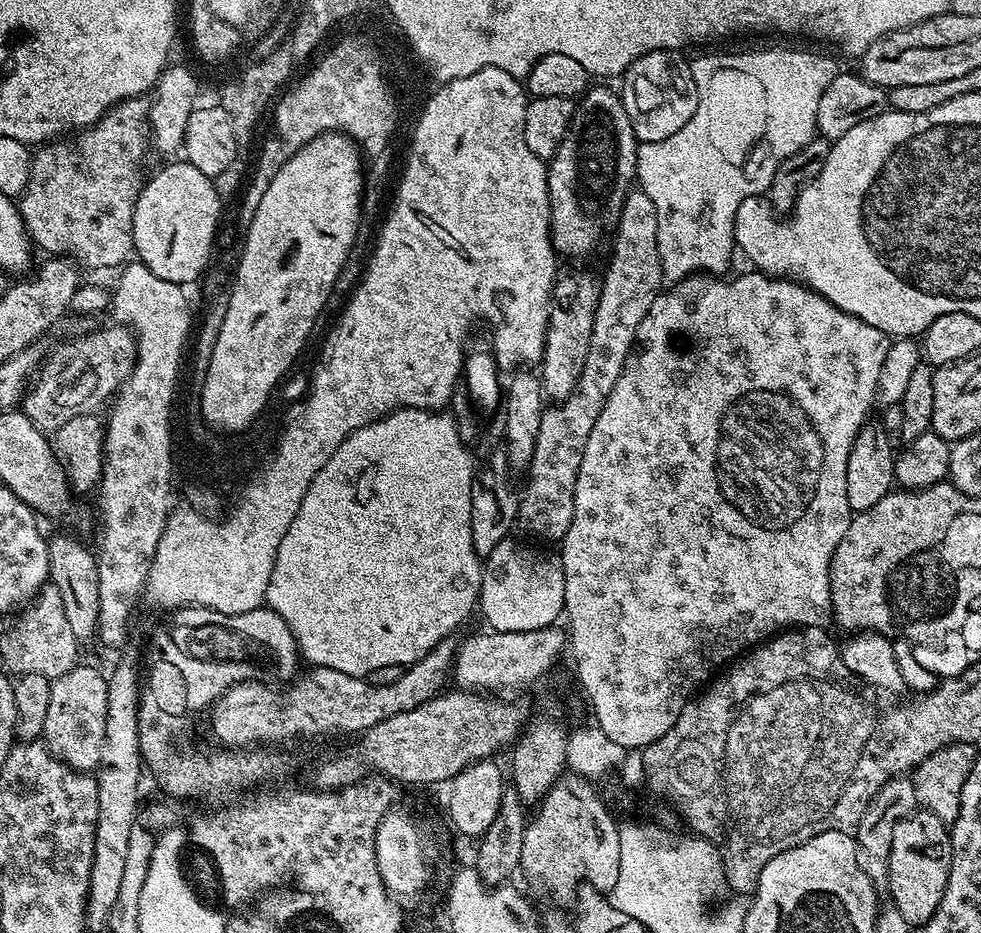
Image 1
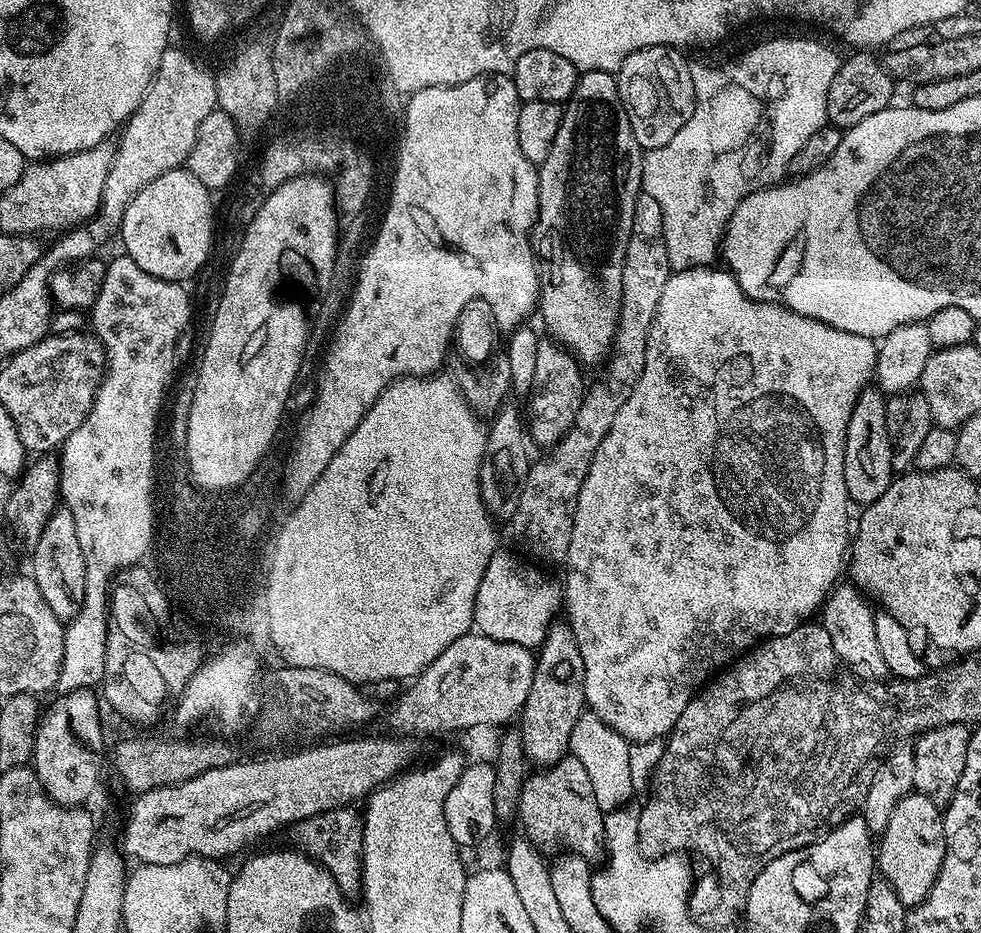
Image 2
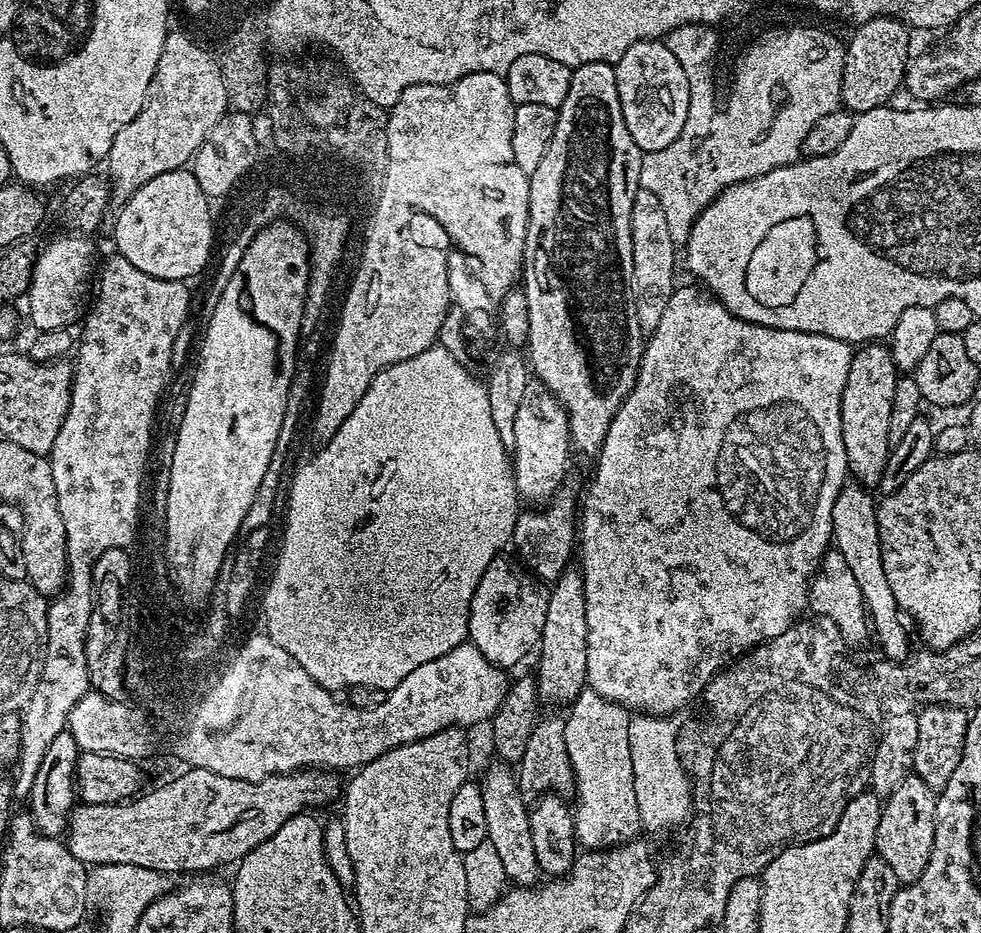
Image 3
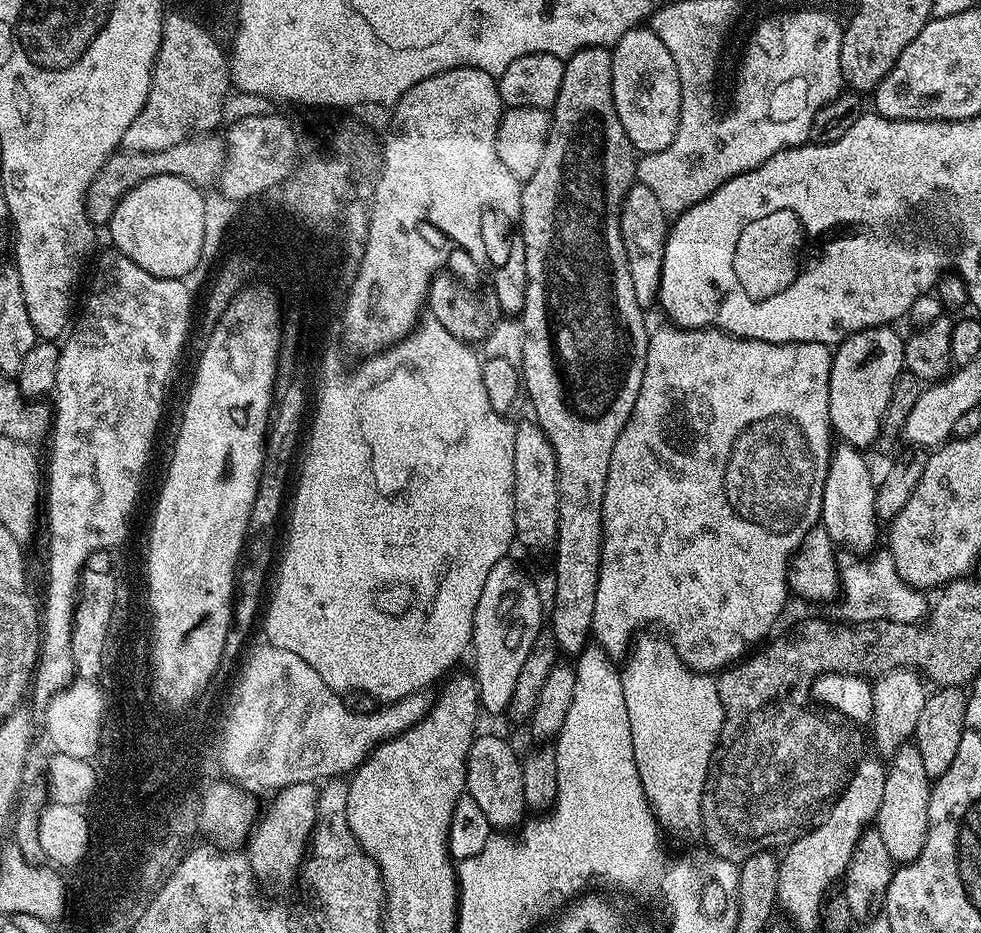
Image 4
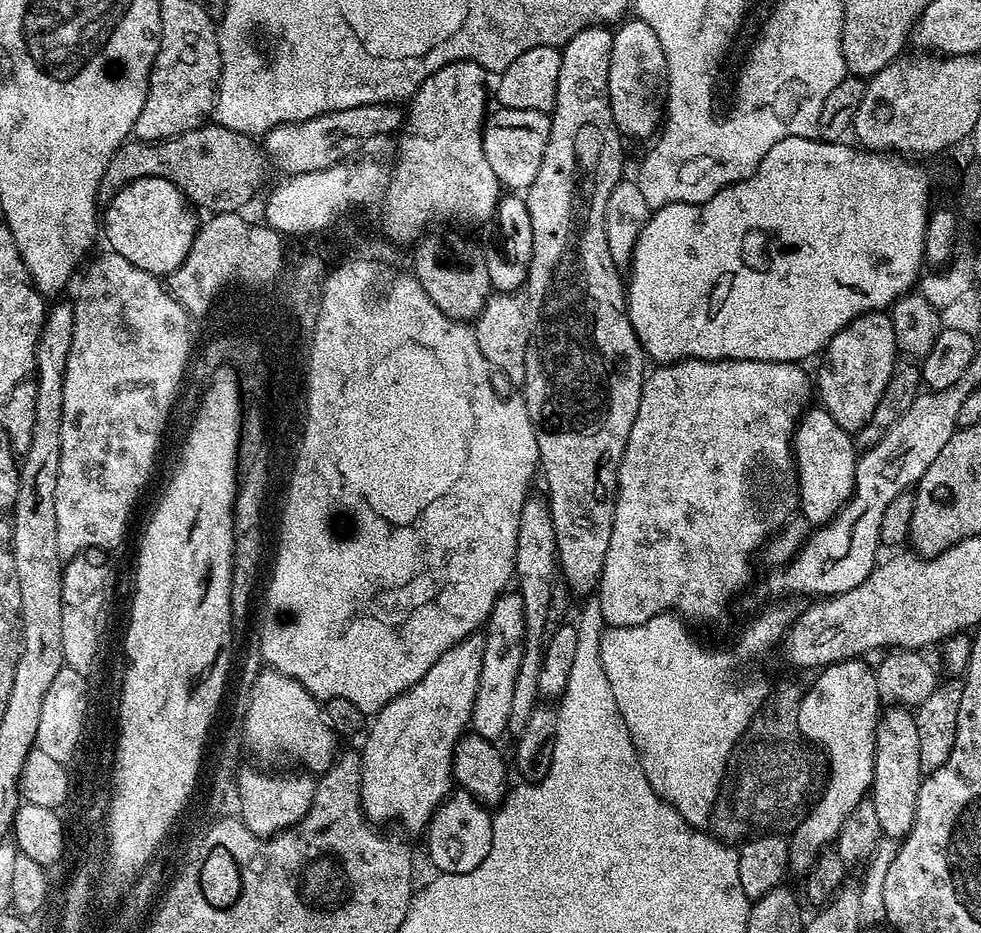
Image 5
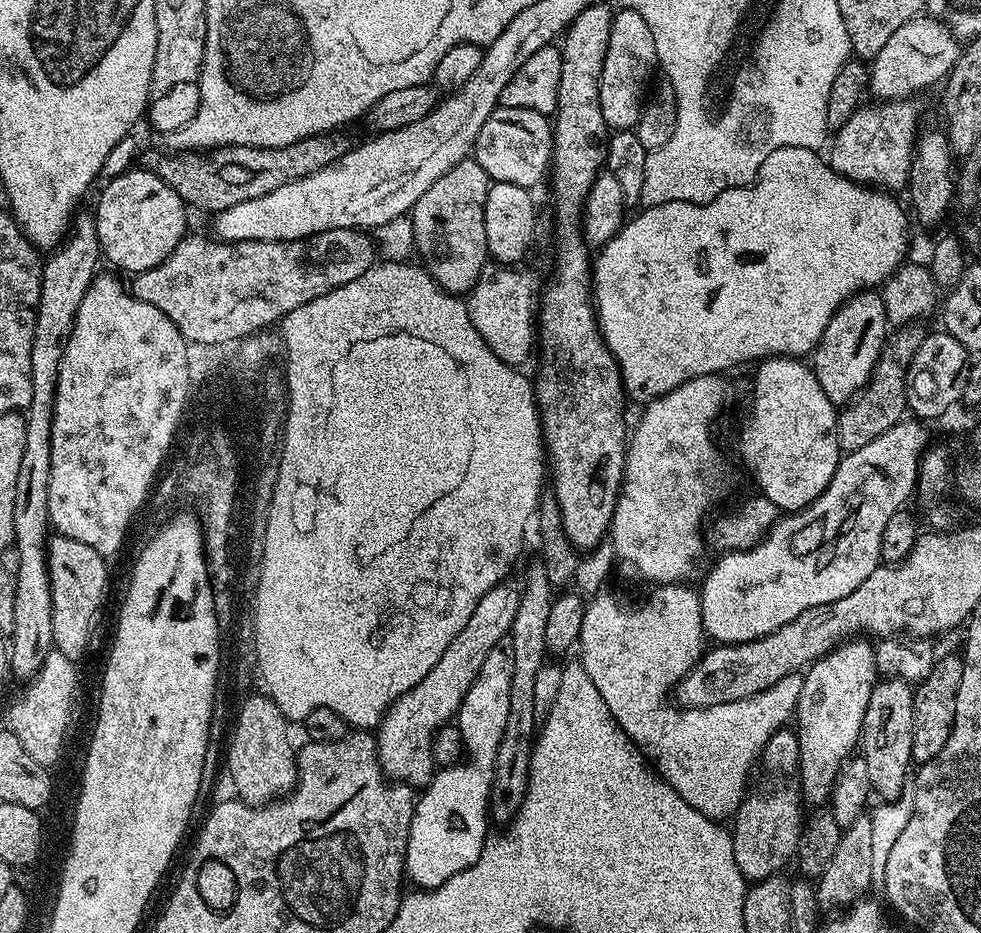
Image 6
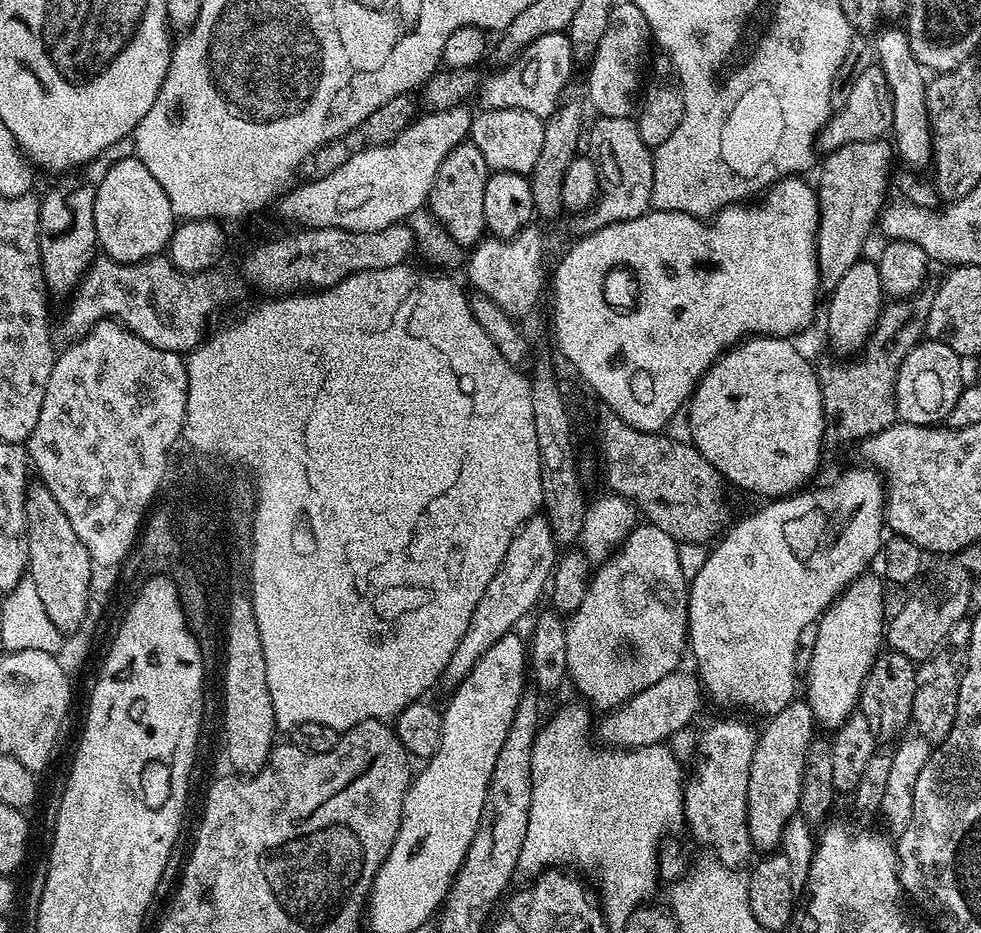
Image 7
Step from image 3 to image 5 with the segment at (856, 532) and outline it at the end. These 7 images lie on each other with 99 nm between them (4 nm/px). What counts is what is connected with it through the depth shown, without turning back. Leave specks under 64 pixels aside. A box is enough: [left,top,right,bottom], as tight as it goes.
[794,406,858,526]

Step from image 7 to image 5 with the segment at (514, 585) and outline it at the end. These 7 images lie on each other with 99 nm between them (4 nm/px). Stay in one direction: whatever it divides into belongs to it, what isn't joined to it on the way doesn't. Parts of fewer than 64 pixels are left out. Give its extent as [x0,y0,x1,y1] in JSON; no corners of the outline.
[360,634,484,829]

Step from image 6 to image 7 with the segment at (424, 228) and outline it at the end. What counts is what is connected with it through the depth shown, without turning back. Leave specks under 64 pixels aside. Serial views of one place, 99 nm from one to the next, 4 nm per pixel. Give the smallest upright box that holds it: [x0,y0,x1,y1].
[426,142,490,246]

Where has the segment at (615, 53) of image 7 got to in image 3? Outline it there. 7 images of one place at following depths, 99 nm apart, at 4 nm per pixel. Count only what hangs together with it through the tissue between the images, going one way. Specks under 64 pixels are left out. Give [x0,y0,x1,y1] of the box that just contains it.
[614,39,690,153]

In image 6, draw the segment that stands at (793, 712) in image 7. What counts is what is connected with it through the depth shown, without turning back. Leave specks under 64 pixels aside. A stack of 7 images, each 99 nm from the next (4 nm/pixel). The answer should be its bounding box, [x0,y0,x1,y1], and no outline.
[731,730,802,882]

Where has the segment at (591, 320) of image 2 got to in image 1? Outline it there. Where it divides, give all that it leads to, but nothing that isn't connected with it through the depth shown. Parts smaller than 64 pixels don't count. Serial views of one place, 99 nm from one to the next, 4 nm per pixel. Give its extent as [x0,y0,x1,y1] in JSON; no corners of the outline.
[547,86,638,257]

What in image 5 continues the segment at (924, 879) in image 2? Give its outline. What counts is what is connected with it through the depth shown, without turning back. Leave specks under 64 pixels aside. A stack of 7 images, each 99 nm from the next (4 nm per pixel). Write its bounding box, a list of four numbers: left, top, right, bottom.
[870,706,921,838]

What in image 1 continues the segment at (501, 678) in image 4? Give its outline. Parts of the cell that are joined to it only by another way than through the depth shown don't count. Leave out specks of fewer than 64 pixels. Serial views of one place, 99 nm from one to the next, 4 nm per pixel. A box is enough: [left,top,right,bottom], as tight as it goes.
[479,538,566,632]

